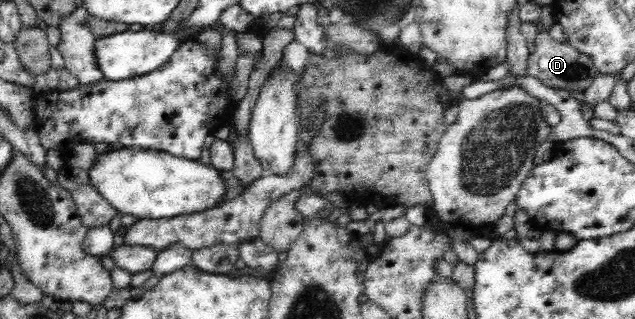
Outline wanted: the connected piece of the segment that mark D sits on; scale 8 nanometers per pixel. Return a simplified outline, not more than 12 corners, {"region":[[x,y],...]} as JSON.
{"region":[[541,31],[528,75],[572,94],[598,76],[587,55]]}

